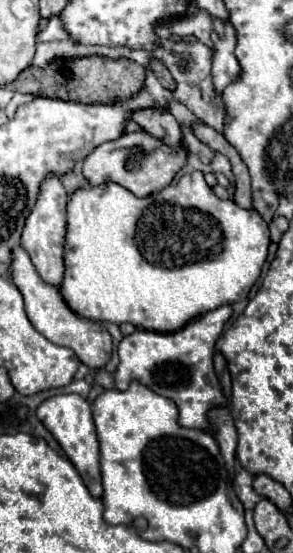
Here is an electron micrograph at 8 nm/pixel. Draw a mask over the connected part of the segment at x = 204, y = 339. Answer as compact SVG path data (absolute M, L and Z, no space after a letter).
M220 306L188 322L184 328L176 332L162 334L162 332L136 330L134 334L124 336L122 342L118 344L120 362L114 372L116 388L126 390L134 378L144 386L152 388L154 392L176 402L180 410L180 426L210 430L210 426L206 424L208 410L212 406L226 404L226 398L220 390L220 382L214 374L214 364L212 364L214 342L222 334L222 328L230 316L232 316L232 308Z

